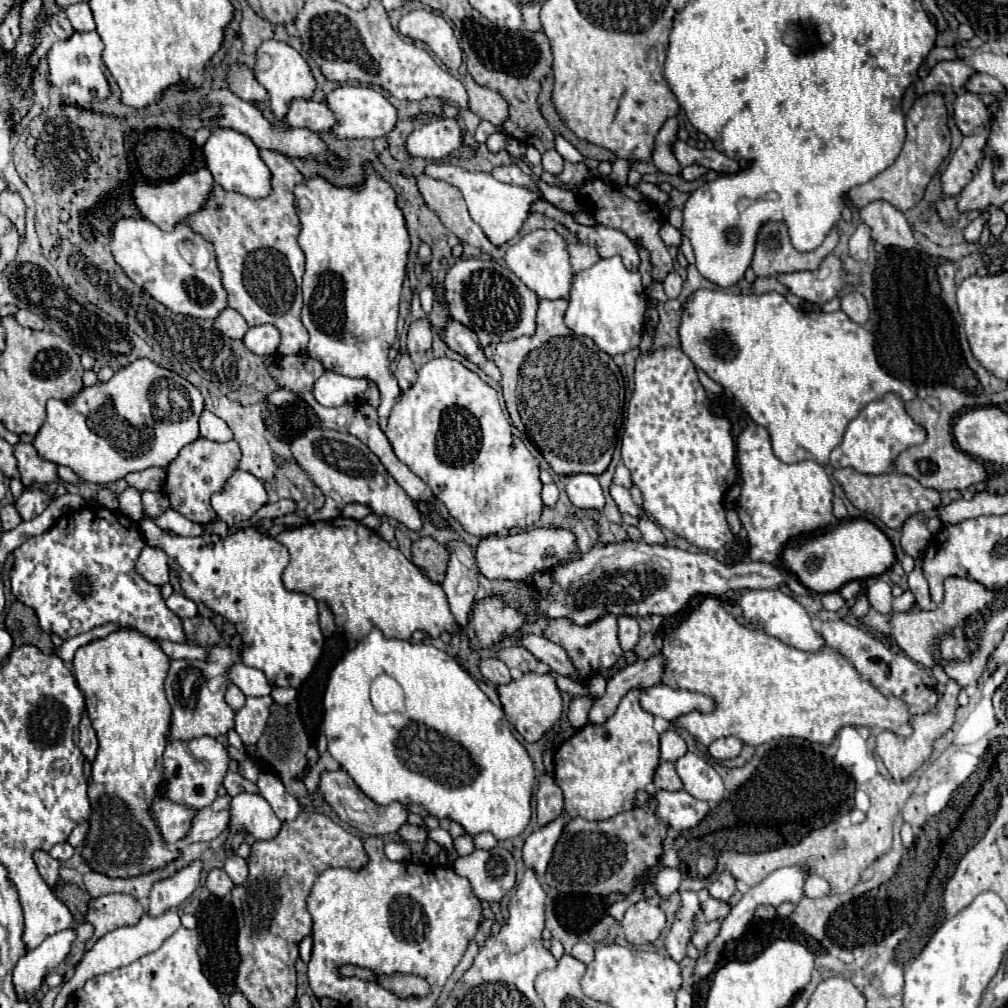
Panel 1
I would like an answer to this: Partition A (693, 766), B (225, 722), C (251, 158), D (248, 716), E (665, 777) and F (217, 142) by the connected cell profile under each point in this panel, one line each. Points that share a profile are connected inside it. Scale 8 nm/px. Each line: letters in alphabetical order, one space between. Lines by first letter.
A
B
C F
D
E

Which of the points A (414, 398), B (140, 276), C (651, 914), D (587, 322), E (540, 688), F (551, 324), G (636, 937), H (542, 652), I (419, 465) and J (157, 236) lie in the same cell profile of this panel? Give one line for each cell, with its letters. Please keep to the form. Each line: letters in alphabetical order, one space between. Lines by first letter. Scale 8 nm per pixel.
A I
B J
C G
D
E
F
H

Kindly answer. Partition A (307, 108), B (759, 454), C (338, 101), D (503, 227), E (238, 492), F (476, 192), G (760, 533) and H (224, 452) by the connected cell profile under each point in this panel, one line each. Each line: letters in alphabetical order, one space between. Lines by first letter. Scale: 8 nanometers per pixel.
A
B G
C
D F
E
H

